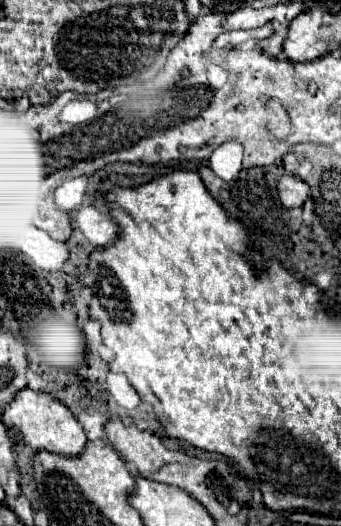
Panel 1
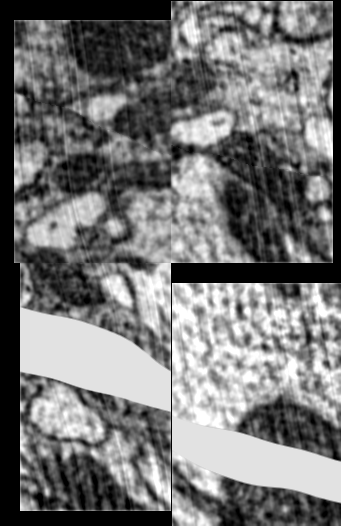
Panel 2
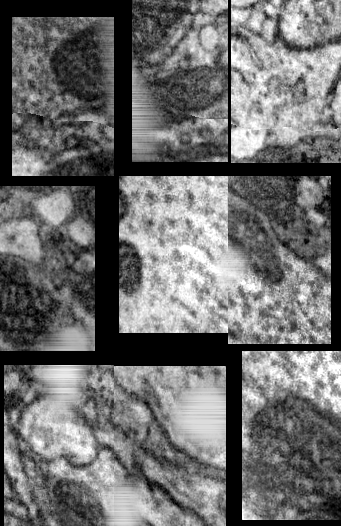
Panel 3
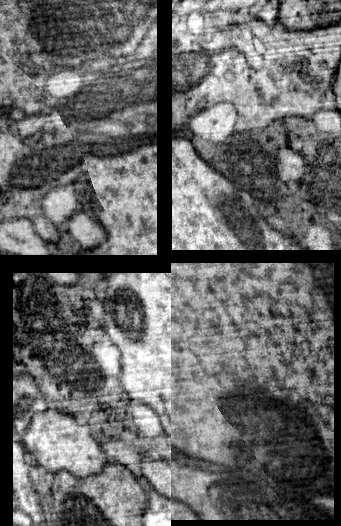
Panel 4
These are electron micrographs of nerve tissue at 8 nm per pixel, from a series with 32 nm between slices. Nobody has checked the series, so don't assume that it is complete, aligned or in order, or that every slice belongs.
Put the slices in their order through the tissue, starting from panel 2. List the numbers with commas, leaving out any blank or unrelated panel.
2, 3, 4, 1

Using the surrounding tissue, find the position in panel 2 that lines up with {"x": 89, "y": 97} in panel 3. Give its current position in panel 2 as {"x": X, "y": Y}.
{"x": 100, "y": 74}

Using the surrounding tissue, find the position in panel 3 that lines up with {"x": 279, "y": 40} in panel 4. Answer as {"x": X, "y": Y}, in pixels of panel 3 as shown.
{"x": 276, "y": 58}

